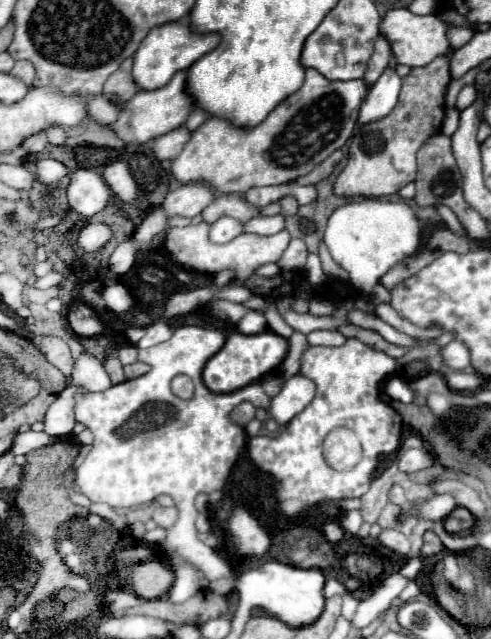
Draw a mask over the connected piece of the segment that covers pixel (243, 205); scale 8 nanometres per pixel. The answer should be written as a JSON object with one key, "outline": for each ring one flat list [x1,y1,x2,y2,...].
{"outline":[[220,195,212,205,208,205,204,211,204,221,214,223,224,215,230,215,238,221,250,221,260,215,260,207,250,207,242,195]]}

